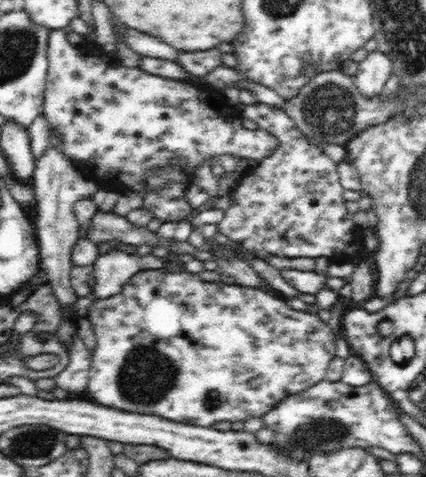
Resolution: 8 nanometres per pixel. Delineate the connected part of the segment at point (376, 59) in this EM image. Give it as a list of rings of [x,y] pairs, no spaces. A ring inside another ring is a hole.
[[[380,51],[370,52],[359,64],[358,73],[352,77],[357,90],[364,97],[380,95],[393,72],[390,57]]]

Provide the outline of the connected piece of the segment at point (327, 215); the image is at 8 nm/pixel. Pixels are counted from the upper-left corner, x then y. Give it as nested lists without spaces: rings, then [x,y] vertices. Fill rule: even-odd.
[[[237,103],[240,114],[253,120],[268,132],[274,134],[279,146],[272,156],[260,161],[242,177],[238,178],[234,190],[226,196],[228,203],[223,211],[222,220],[217,224],[218,232],[230,240],[242,244],[258,258],[279,255],[288,258],[318,258],[318,256],[334,256],[348,248],[348,234],[354,232],[353,214],[346,209],[344,187],[339,179],[339,166],[318,146],[306,142],[307,138],[300,132],[296,123],[282,108],[272,108],[266,104],[255,103],[244,106]]]

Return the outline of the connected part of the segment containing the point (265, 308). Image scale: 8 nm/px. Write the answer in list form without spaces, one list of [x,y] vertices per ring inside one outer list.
[[[139,270],[120,294],[103,299],[94,299],[87,310],[96,337],[96,346],[91,352],[91,367],[89,370],[86,394],[88,398],[112,408],[127,409],[128,412],[156,413],[158,416],[168,416],[170,420],[183,421],[184,424],[210,427],[216,422],[244,422],[250,417],[262,417],[270,412],[282,399],[298,394],[325,378],[330,361],[336,357],[335,333],[330,325],[322,321],[317,314],[292,309],[284,298],[264,292],[256,288],[230,286],[204,282],[198,274],[188,270],[184,272],[164,272],[164,270]]]

